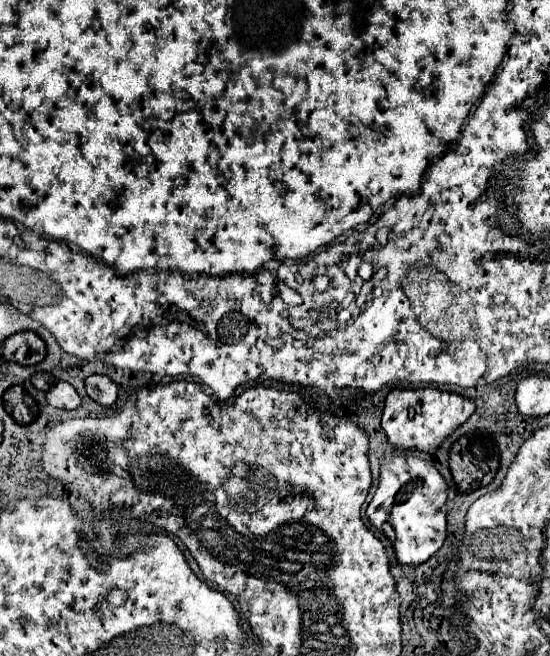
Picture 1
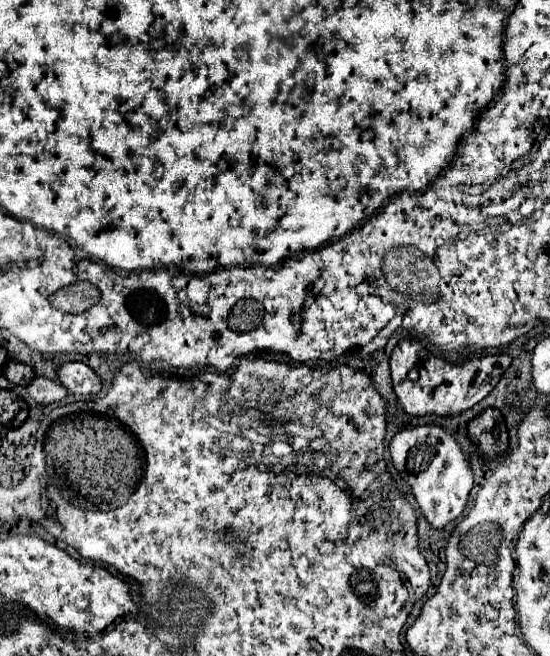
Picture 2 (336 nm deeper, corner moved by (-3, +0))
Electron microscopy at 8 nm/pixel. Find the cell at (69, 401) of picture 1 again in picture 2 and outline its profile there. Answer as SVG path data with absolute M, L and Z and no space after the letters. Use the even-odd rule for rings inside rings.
M35 377L29 387L27 387L27 393L39 403L39 405L49 405L49 403L55 403L59 399L63 399L67 395L67 389L57 383L57 381L51 381L47 377Z

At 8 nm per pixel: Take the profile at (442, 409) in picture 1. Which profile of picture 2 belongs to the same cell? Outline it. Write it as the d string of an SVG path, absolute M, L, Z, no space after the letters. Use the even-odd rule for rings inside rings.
M401 339L391 351L391 377L393 389L401 407L409 415L459 415L473 405L477 405L483 397L491 393L491 389L501 379L503 371L511 365L511 355L483 355L471 357L463 363L447 363L433 353L429 353L421 341L417 339Z

